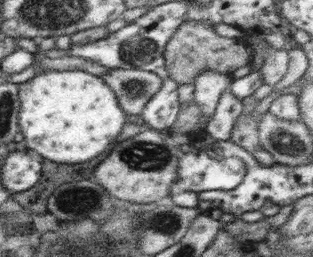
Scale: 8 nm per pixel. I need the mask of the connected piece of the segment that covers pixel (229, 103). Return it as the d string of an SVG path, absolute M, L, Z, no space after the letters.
M230 86L222 92L213 116L206 124L206 132L217 141L229 140L235 120L241 116L243 104L230 90Z

